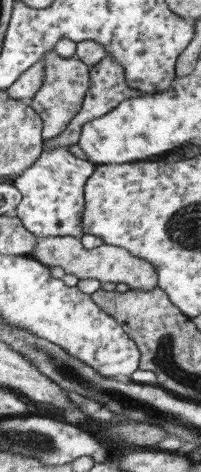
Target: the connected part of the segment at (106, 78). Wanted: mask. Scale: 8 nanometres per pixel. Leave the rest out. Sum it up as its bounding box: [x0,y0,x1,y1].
[41,56,141,149]

